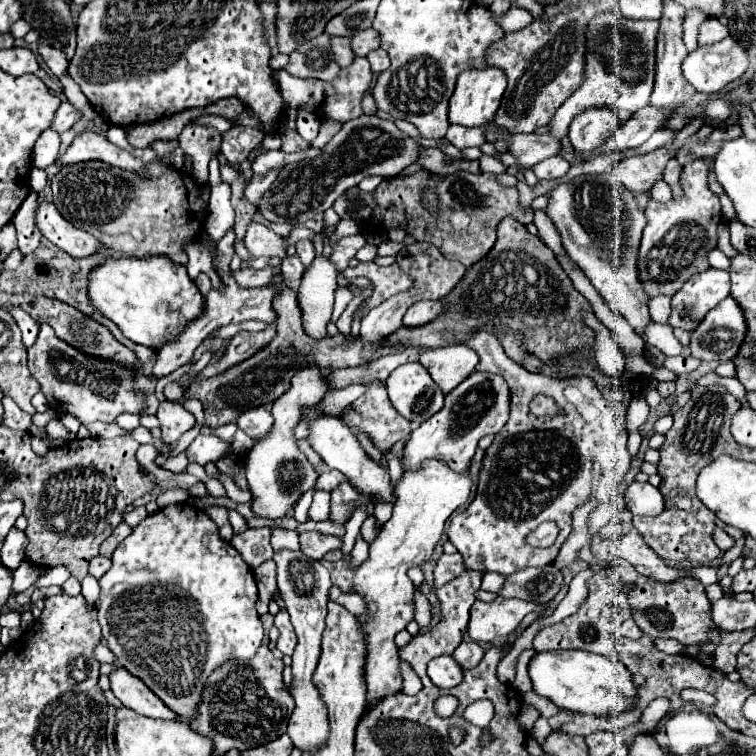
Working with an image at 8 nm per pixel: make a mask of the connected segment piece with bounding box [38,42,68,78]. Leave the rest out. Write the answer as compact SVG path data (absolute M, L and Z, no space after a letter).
M40 42L38 54L40 54L40 58L44 60L44 64L48 66L48 70L52 70L52 74L56 74L58 78L62 76L62 72L68 70L68 60L66 60L66 56L64 56L60 50L52 48L50 44Z

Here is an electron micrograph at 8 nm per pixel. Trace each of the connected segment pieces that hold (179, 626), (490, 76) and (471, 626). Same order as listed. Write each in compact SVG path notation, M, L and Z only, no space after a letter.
M186 502L174 504L174 506L166 506L160 508L156 514L146 516L134 530L132 534L114 550L112 556L112 568L100 578L100 610L98 610L98 622L102 626L102 638L106 640L108 648L114 652L116 660L120 666L124 666L132 676L138 676L170 710L178 712L180 720L190 720L190 716L194 716L194 708L198 708L198 696L202 694L202 688L206 684L206 676L210 676L210 672L214 672L214 668L226 660L232 658L250 658L254 656L254 652L260 648L262 644L262 622L258 618L256 612L256 600L258 600L258 588L256 588L256 580L254 580L254 572L252 568L242 560L242 556L238 554L238 550L234 546L230 546L228 542L224 542L218 534L218 526L208 518L208 514L200 508L194 508Z
M488 66L484 70L466 70L458 76L456 90L450 98L450 108L448 108L448 120L450 124L460 124L466 128L482 126L494 120L494 114L500 106L502 94L506 90L506 74L500 68Z
M496 598L494 602L486 604L476 600L470 608L470 622L468 622L468 636L474 642L498 642L512 634L522 618L532 611L546 610L541 604L530 604L514 598Z

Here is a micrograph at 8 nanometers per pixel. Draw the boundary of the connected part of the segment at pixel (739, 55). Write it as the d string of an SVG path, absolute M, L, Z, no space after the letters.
M732 36L716 42L716 44L710 44L710 46L700 46L696 48L692 54L688 54L688 58L684 60L682 64L682 70L684 70L684 78L696 88L696 92L704 92L704 94L714 94L714 92L720 92L722 88L726 88L730 82L738 80L746 68L748 68L750 60L748 60L748 50L738 42L734 40Z

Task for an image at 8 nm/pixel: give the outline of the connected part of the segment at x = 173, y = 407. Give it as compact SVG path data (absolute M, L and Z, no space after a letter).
M164 400L158 406L156 416L160 420L162 440L166 444L176 444L180 440L180 436L184 432L188 432L190 428L194 428L194 424L196 424L196 418L182 404L174 404L170 400Z

